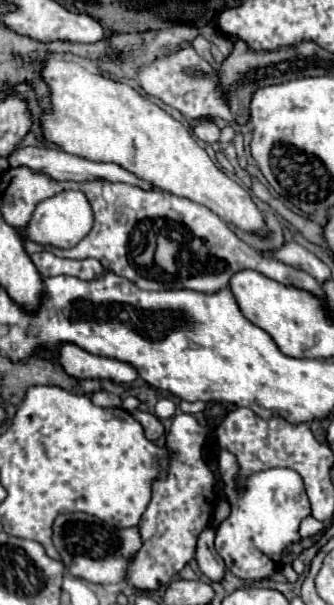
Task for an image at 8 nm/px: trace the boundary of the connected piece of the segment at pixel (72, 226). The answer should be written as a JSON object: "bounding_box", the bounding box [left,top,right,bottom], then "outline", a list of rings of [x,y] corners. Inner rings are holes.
{"bounding_box":[26,190,92,246],"outline":[[[62,190],[60,194],[46,198],[42,204],[36,206],[32,220],[26,226],[26,234],[30,240],[40,242],[40,244],[56,244],[56,240],[58,240],[58,246],[76,246],[90,232],[90,228],[92,228],[90,218],[92,218],[90,204],[88,204],[86,196],[76,190]],[[54,230],[58,230],[58,238],[56,238]]]}

